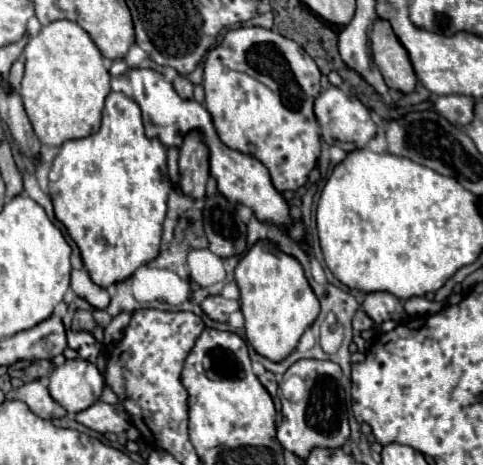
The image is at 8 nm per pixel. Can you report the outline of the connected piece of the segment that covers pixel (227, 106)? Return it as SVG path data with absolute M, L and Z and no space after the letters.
M239 27L225 33L223 41L207 53L203 89L217 133L225 145L259 159L271 175L277 191L297 191L305 185L309 171L317 165L321 137L313 115L313 101L319 95L319 69L301 45L265 27Z

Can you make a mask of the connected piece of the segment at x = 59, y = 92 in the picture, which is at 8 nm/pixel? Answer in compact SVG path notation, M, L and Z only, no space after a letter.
M53 21L29 39L23 57L25 75L19 93L39 141L59 147L65 141L97 133L103 103L111 91L111 75L91 37L73 21Z

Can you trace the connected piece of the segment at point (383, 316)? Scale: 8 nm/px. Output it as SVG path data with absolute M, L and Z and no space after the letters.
M369 293L361 307L375 323L383 323L387 319L393 319L397 323L407 321L403 303L391 293Z

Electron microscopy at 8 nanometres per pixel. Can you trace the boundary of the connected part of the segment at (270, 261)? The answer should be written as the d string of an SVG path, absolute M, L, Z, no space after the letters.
M257 241L235 267L235 281L241 291L241 311L245 315L245 337L253 349L271 359L283 361L295 347L299 337L319 313L319 299L313 293L301 263L283 253L271 241Z

